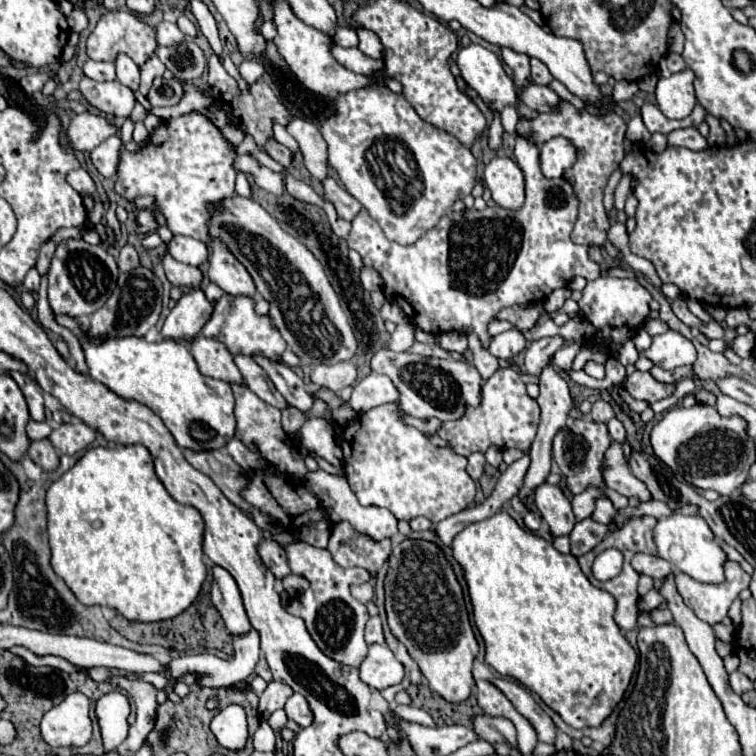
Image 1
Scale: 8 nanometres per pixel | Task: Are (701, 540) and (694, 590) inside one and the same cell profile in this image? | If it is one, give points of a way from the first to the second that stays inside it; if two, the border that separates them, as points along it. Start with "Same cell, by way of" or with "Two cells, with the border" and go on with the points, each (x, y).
Two cells, with the border (674, 571), (684, 572), (696, 581), (700, 581), (700, 583), (721, 583), (721, 580), (724, 580), (724, 563), (727, 558)

